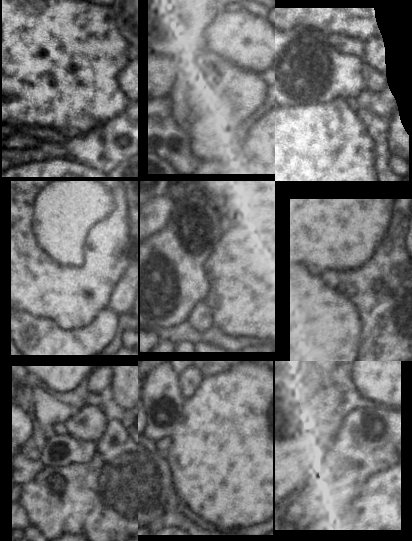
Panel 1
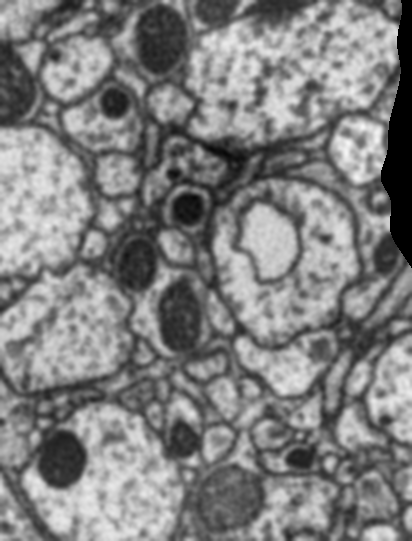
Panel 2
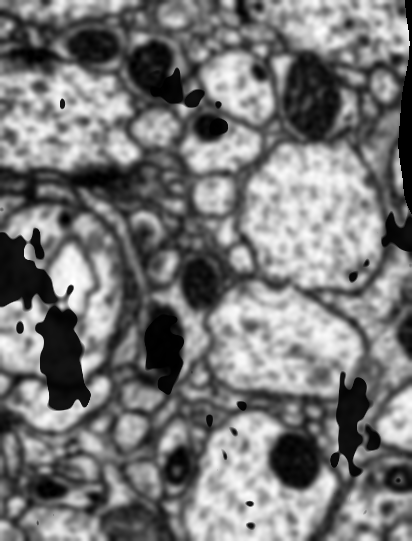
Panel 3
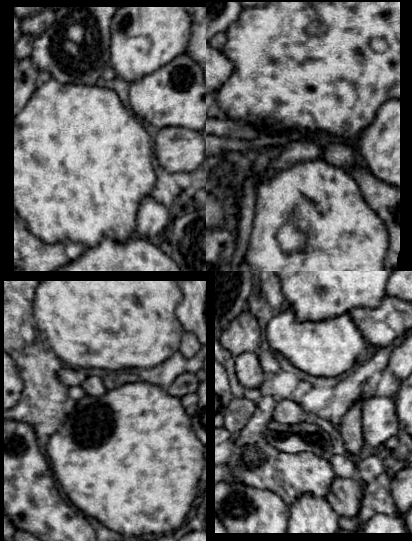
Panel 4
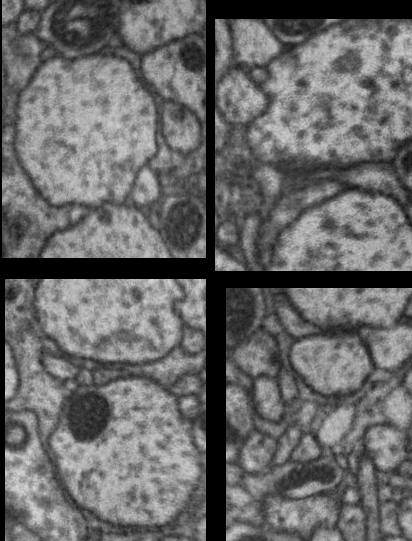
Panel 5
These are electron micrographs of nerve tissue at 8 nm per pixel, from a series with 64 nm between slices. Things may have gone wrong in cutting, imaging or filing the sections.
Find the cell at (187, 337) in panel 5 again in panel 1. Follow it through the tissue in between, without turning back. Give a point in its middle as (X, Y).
(200, 319)

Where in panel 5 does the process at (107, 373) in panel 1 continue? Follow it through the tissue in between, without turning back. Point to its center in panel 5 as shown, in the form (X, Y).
(287, 382)

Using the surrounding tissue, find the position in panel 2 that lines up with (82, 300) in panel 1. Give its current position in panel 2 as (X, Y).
(264, 322)

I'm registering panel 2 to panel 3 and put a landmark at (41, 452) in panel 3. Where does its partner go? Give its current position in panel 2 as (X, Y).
(300, 417)

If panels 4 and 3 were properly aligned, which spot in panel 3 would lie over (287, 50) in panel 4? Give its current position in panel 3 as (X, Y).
(71, 110)

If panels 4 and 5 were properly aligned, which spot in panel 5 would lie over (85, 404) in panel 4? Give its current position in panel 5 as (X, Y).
(79, 398)

